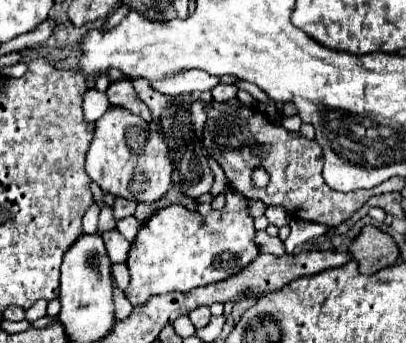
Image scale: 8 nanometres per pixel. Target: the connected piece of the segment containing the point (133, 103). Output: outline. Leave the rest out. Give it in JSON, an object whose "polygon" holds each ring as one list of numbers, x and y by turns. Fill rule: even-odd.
{"polygon":[[121,78,121,80,115,80,109,84,107,88,107,98,113,106,123,106,127,108,129,112,141,116,143,120,151,122,151,114,149,114,149,108,139,100,139,96,135,94,133,90,133,80,131,78]]}

